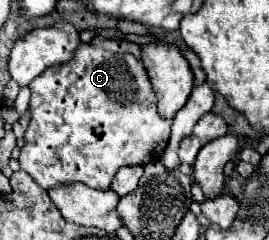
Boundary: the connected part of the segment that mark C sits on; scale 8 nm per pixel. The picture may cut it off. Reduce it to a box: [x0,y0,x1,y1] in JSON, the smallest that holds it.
[20,37,172,189]

